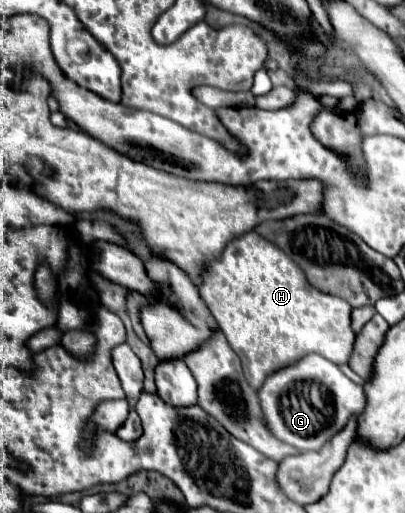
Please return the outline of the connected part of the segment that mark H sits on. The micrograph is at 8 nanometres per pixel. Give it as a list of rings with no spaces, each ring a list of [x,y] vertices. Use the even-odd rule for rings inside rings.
[[[254,231],[236,237],[222,253],[222,259],[210,265],[210,269],[204,275],[200,295],[212,311],[218,327],[226,335],[230,347],[240,357],[244,377],[254,391],[262,387],[268,375],[276,373],[278,369],[290,363],[296,363],[308,353],[318,353],[336,365],[348,363],[354,341],[354,331],[350,327],[352,307],[340,297],[326,295],[314,289],[302,275],[302,269],[290,257],[286,257],[284,251],[278,251],[274,243],[262,239]]]

